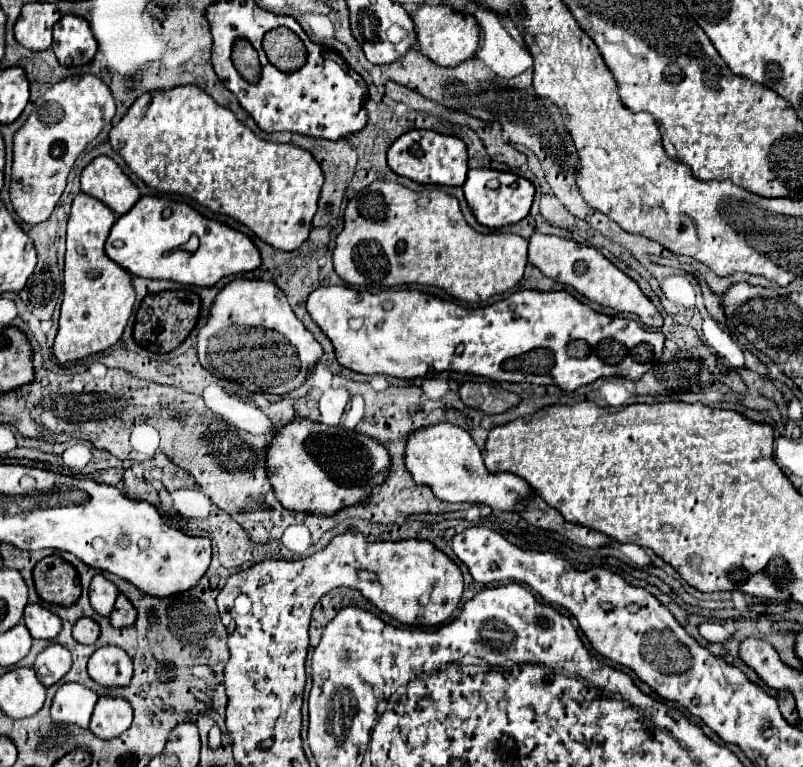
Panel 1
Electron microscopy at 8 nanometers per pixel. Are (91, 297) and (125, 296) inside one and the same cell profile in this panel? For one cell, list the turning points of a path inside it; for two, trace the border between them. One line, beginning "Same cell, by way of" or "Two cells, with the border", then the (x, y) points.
Same cell, by way of (108, 294)

